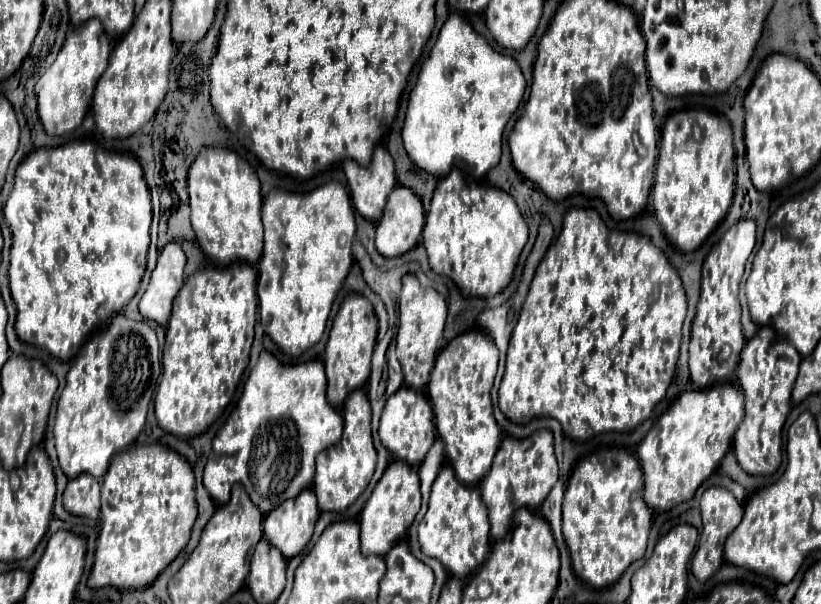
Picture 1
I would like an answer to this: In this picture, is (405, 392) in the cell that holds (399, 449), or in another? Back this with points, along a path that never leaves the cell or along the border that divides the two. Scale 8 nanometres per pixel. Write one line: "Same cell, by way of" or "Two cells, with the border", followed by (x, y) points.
Same cell, by way of (398, 402)

